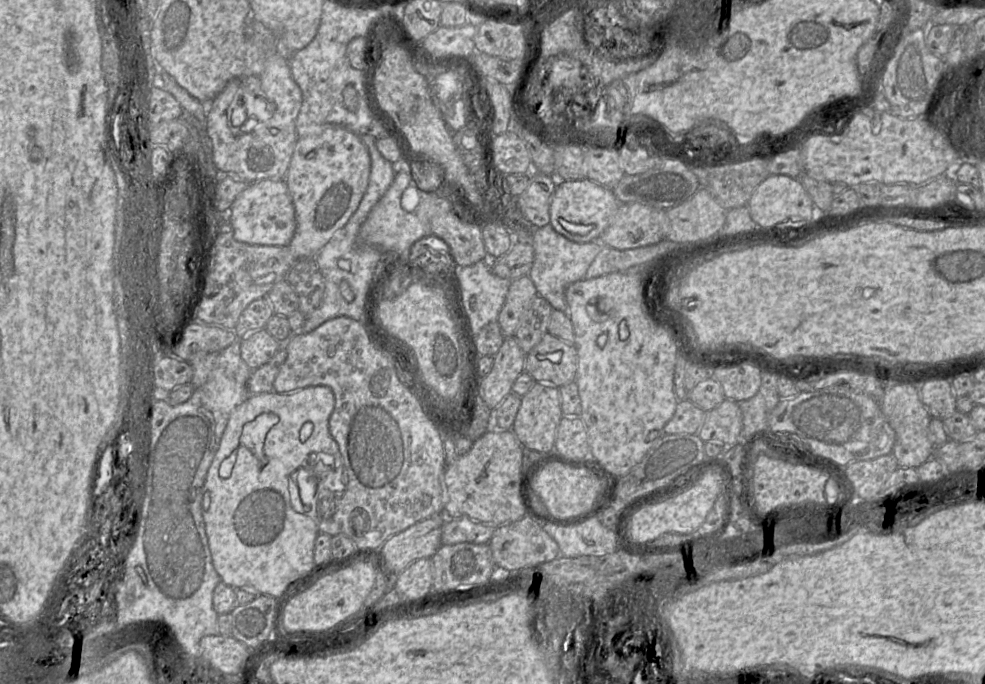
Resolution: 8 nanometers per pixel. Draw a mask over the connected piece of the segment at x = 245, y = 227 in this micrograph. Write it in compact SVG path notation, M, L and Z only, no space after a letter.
M284 180L250 183L234 200L228 223L235 240L251 245L288 246L296 229L295 210Z

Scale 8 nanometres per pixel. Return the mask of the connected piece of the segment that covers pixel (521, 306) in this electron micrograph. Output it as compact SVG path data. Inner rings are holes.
M528 275L511 280L505 302L497 318L504 338L514 336L521 317L536 295L537 290Z

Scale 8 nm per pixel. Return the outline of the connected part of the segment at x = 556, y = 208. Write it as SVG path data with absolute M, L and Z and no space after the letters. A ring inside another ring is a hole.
M588 178L558 181L550 201L550 224L567 239L584 243L598 240L611 224L620 206L611 188L606 188Z

